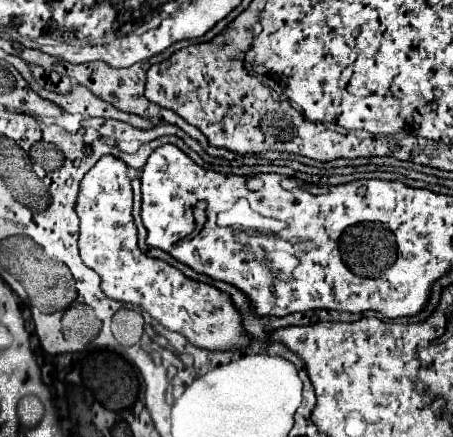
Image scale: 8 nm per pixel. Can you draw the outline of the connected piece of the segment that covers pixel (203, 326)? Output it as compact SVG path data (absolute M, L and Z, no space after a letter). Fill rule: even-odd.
M102 157L90 169L90 173L86 173L86 177L82 181L82 193L80 193L78 205L76 205L76 213L80 217L80 239L78 239L80 255L82 255L82 261L102 277L102 291L110 299L132 303L136 307L146 309L158 323L162 323L170 331L184 335L196 347L210 349L210 351L224 351L224 349L246 345L242 325L240 325L240 315L234 309L234 305L226 293L218 291L212 285L192 281L186 275L182 275L178 269L170 267L168 263L146 257L138 249L136 225L132 219L132 187L130 187L130 179L128 179L126 171L128 171L126 163L122 163L114 157Z

